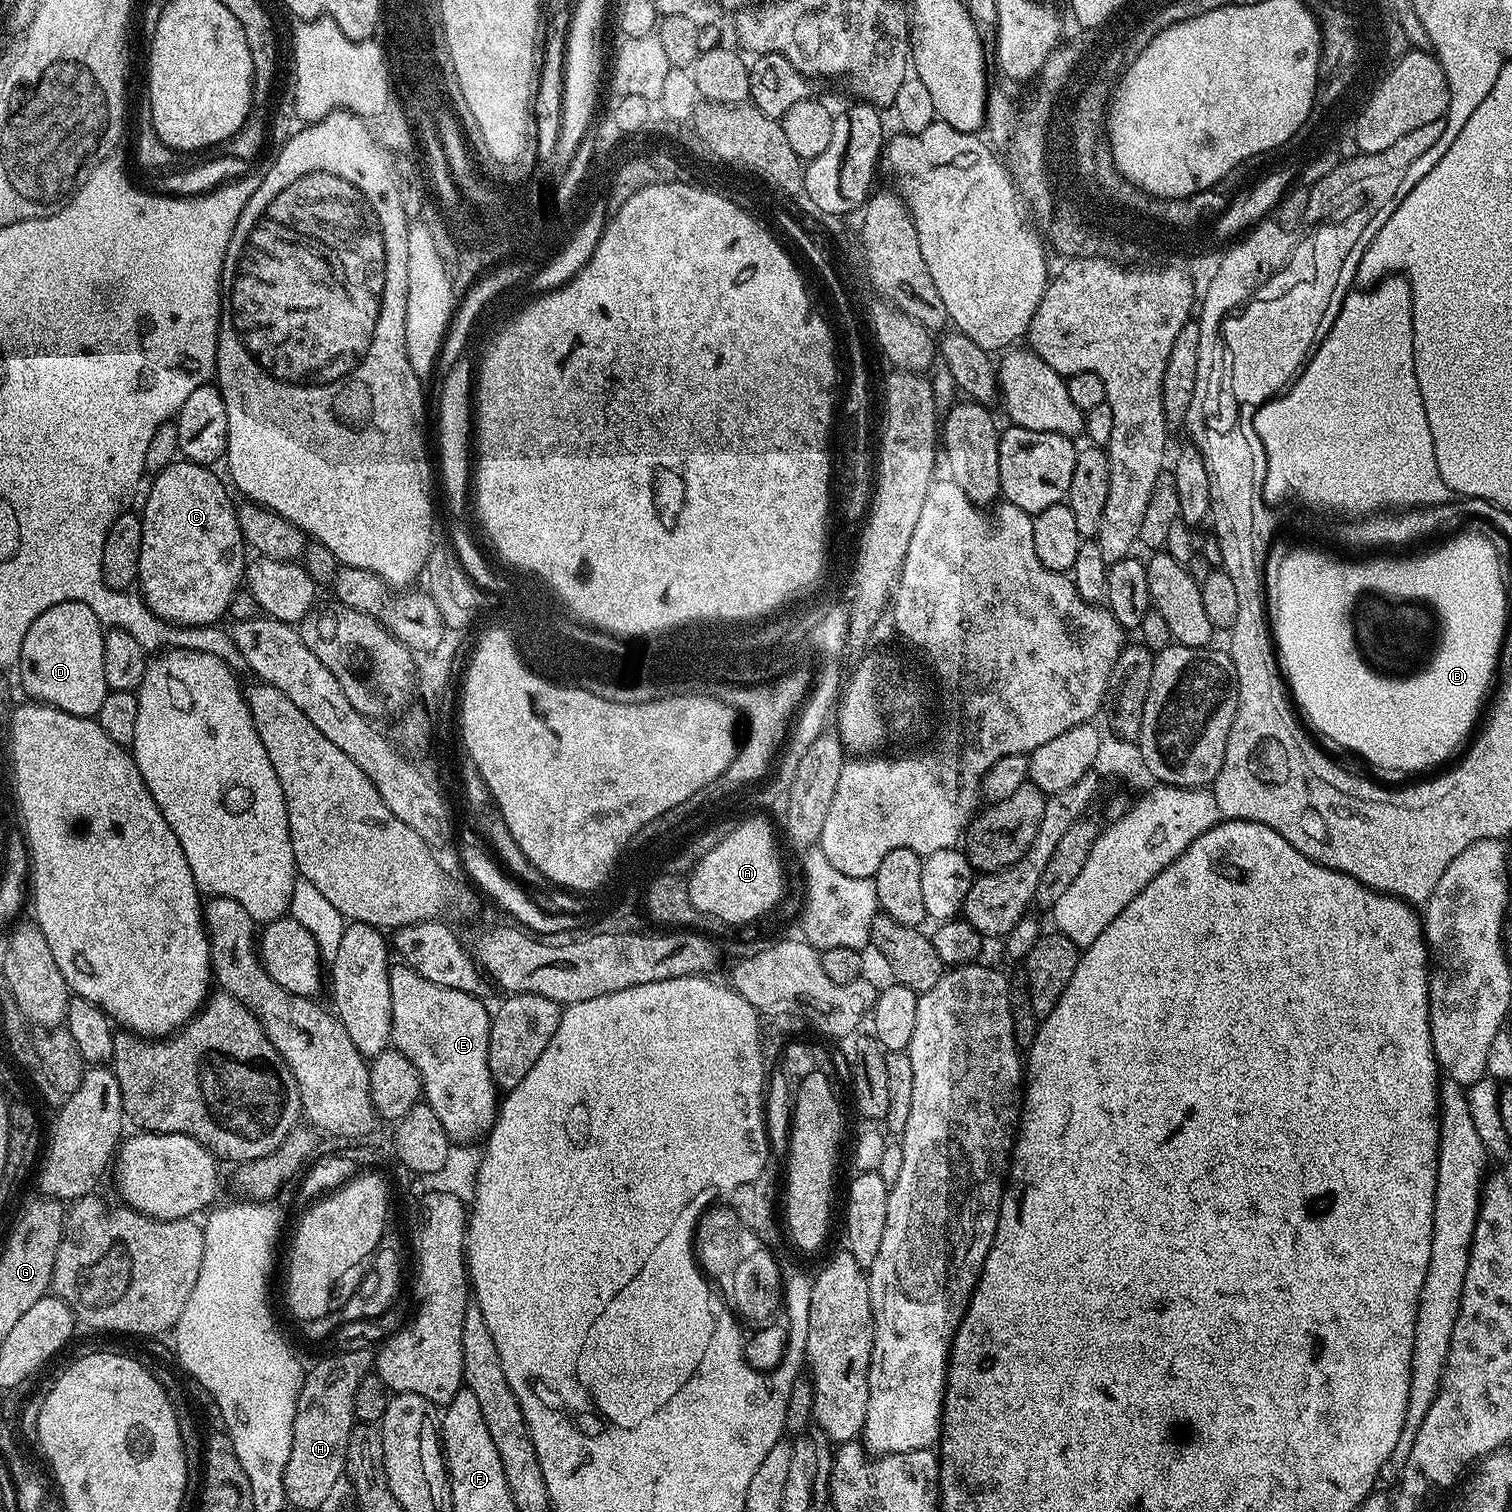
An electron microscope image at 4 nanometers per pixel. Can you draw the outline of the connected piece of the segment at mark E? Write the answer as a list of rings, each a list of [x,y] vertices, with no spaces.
[[[393,967],[390,978],[390,1002],[392,1003],[392,1042],[420,1071],[420,1086],[423,1103],[428,1104],[442,1122],[449,1139],[457,1145],[468,1144],[471,1140],[487,1137],[491,1132],[498,1111],[498,1089],[492,1080],[488,1065],[488,1035],[490,1034],[489,1009],[484,1009],[485,1001],[479,996],[471,996],[462,990],[450,990],[422,978],[415,968]]]

